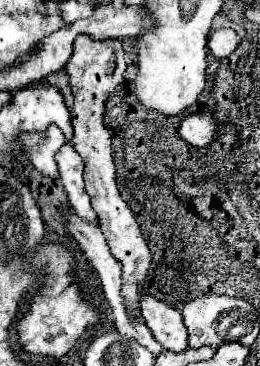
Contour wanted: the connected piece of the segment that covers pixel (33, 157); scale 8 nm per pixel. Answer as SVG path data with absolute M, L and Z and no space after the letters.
M49 126L45 134L21 134L25 158L45 176L57 180L55 154L65 144L65 136L57 126Z

